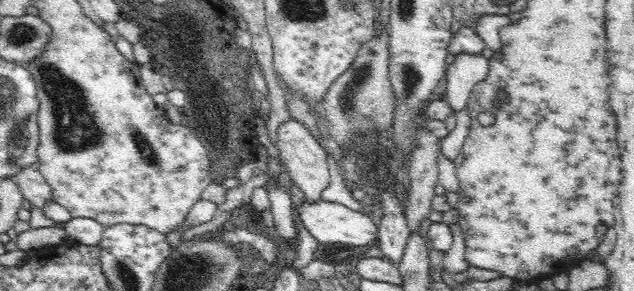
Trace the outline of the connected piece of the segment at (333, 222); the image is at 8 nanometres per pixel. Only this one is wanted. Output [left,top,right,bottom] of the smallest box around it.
[298,201,378,246]

